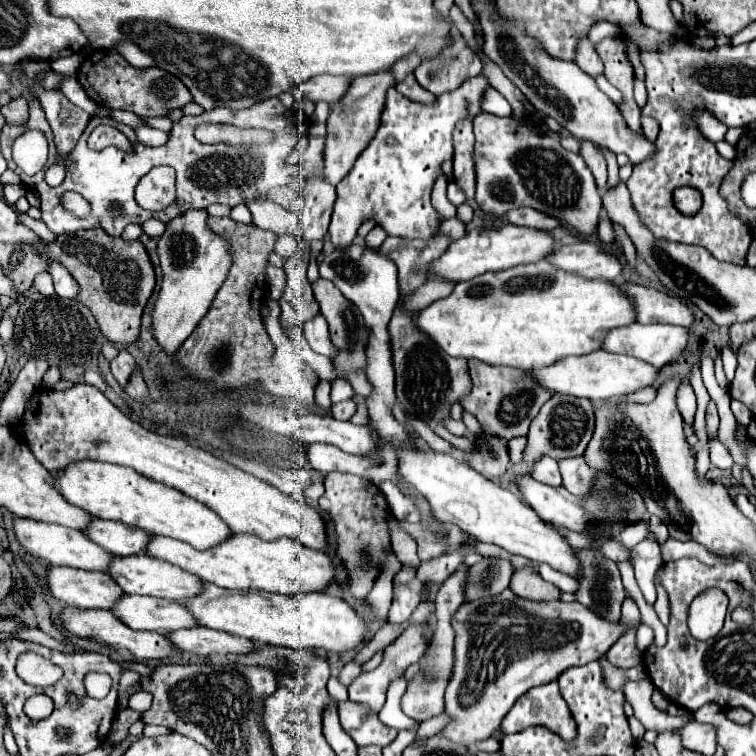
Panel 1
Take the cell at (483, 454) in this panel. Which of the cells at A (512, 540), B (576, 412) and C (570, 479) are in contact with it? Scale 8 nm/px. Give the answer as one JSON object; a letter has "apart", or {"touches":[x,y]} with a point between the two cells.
{"A":{"touches":[476,470]},"B":{"touches":[506,471]},"C":"apart"}

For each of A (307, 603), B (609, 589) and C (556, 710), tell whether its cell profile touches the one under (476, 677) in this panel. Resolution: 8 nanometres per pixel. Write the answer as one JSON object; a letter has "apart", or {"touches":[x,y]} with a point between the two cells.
{"A":"apart","B":{"touches":[596,612]},"C":{"touches":[523,695]}}

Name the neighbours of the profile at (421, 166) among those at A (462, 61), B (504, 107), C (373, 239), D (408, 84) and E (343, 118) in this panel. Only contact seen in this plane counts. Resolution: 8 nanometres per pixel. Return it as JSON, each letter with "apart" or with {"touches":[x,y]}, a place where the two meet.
{"A":{"touches":[459,85]},"B":{"touches":[481,99]},"C":{"touches":[382,230]},"D":{"touches":[412,100]},"E":{"touches":[373,135]}}

